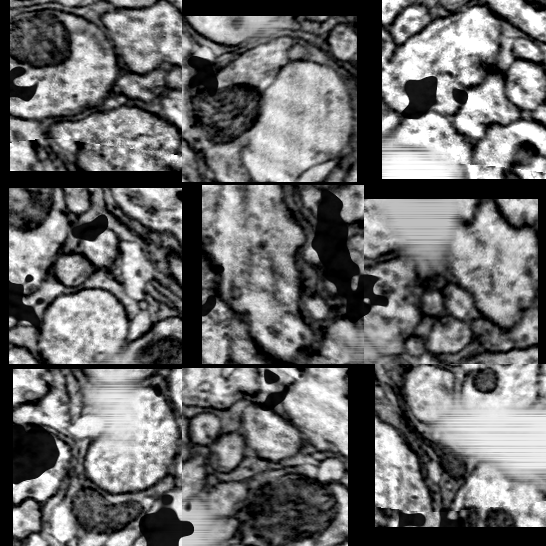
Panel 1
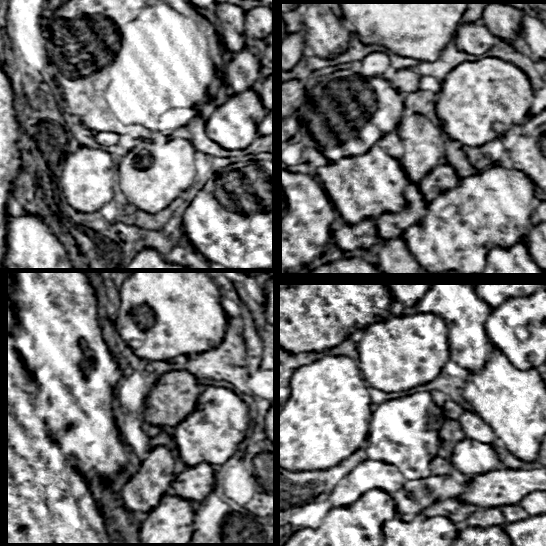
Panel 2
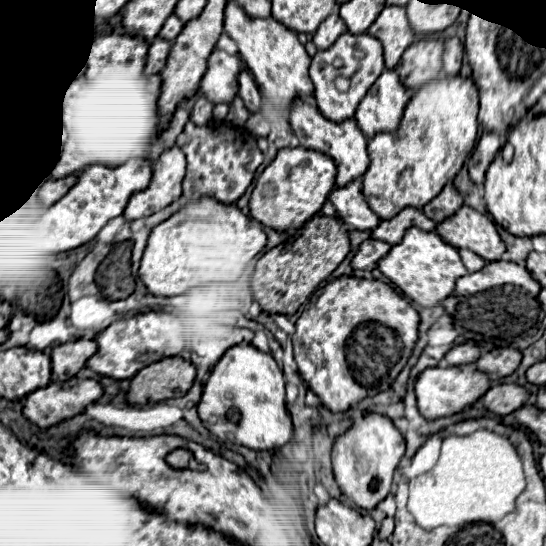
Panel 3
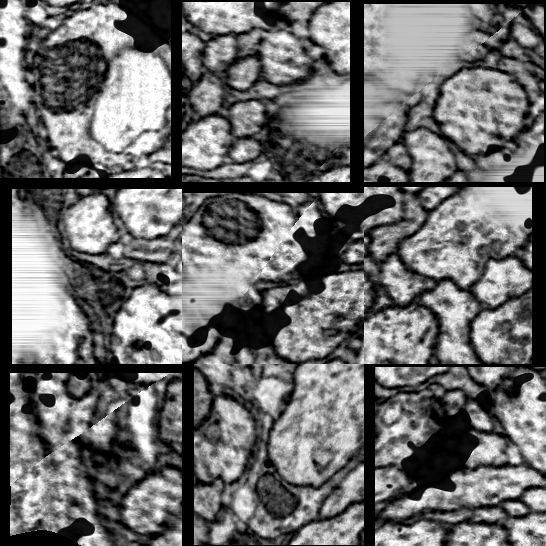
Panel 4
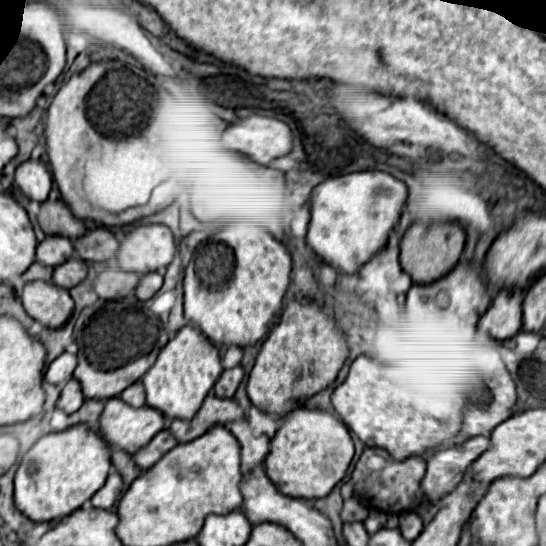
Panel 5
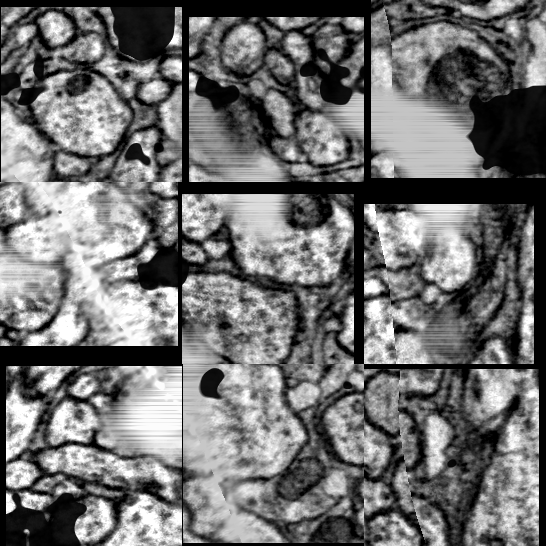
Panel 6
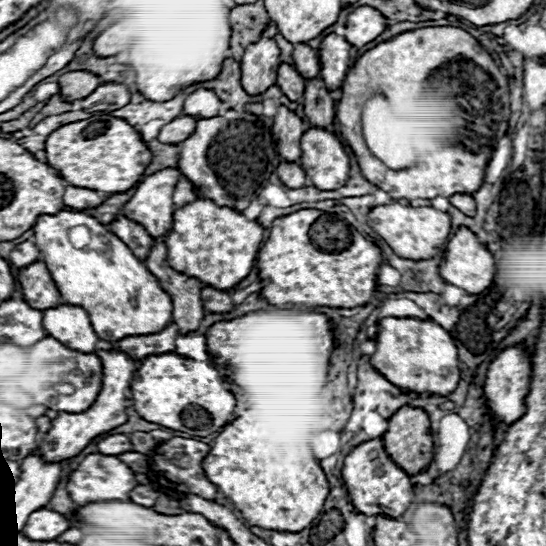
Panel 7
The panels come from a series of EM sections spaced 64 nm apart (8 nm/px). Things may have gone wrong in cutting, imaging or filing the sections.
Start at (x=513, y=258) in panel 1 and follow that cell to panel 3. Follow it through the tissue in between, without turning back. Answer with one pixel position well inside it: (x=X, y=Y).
(x=274, y=55)

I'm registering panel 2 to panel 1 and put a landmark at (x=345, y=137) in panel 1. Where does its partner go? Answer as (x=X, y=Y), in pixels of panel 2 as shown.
(x=206, y=83)

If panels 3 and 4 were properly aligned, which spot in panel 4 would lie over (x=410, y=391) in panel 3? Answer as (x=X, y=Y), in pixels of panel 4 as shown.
(x=195, y=175)

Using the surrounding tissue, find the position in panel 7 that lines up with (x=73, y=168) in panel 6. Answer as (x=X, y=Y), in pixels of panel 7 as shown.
(x=83, y=200)

